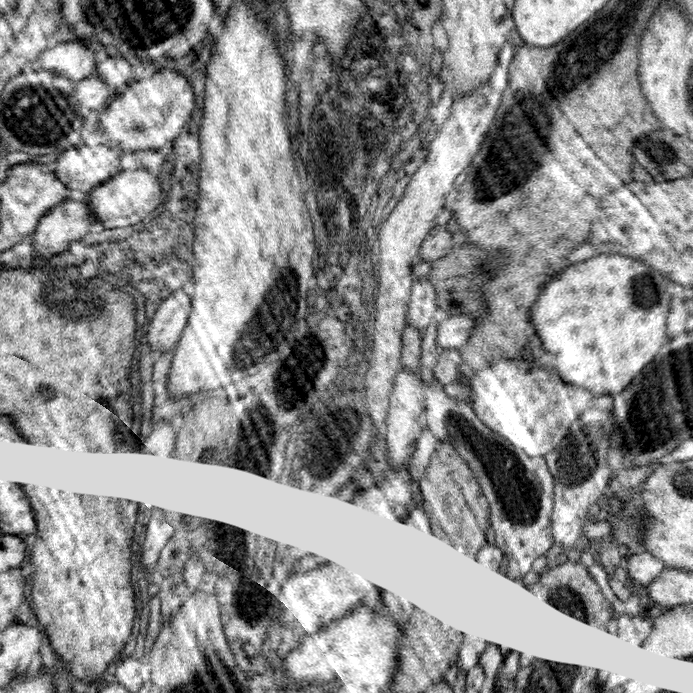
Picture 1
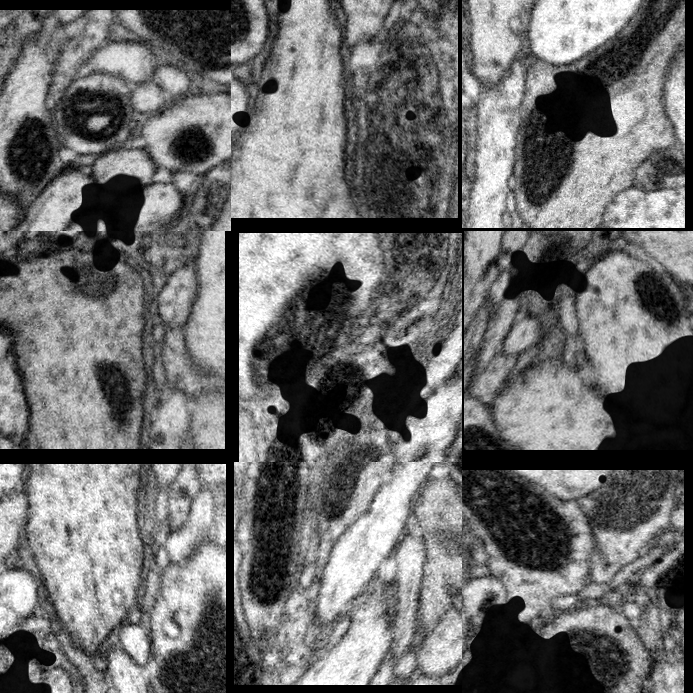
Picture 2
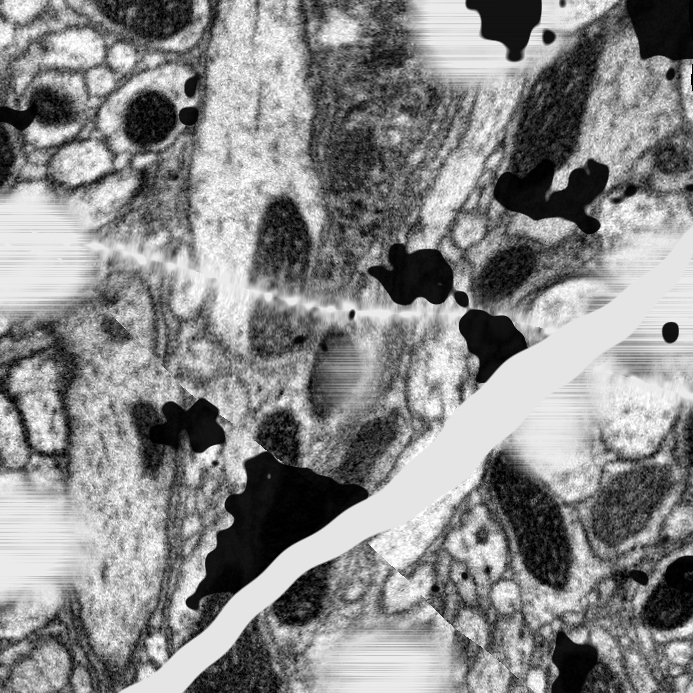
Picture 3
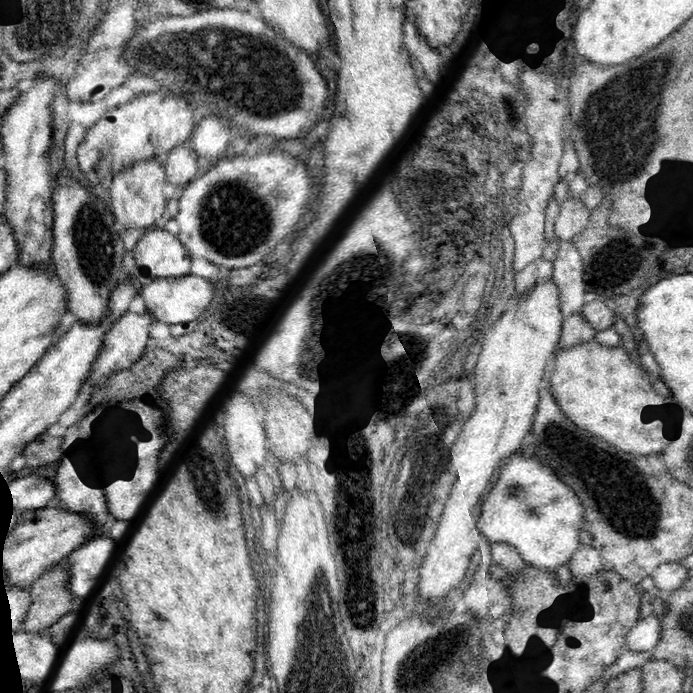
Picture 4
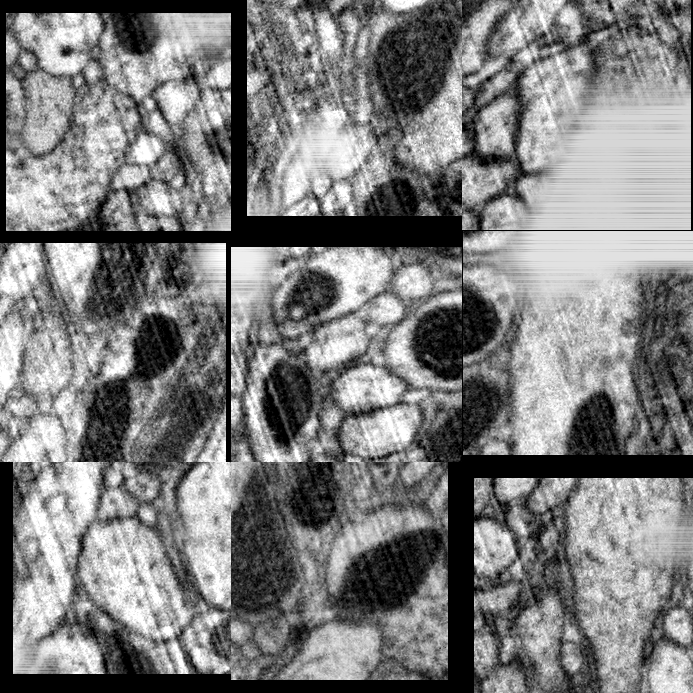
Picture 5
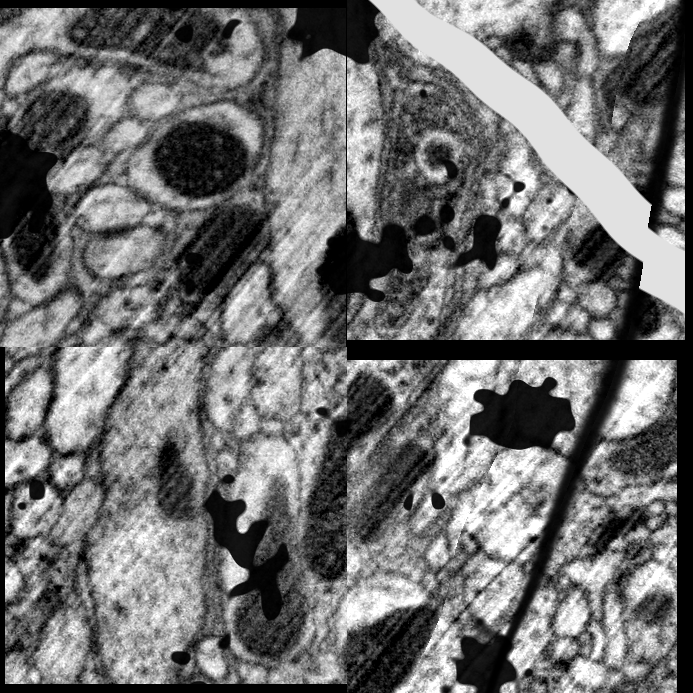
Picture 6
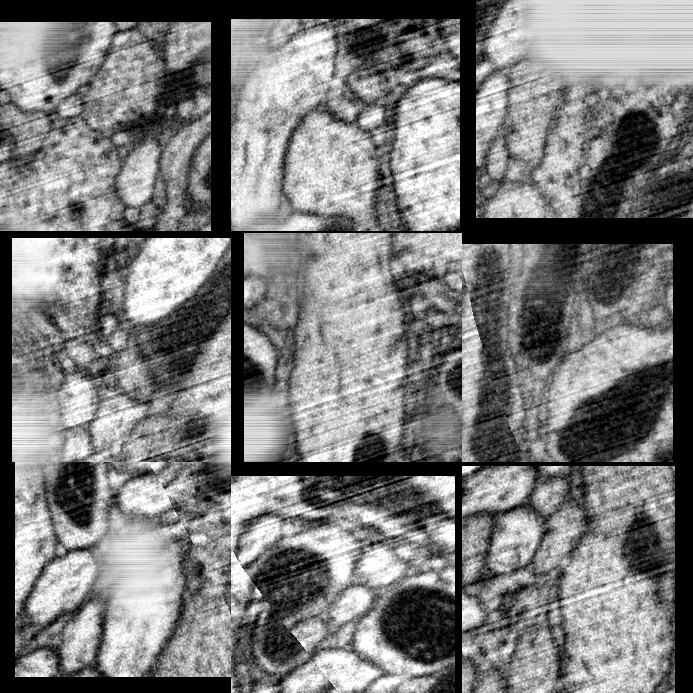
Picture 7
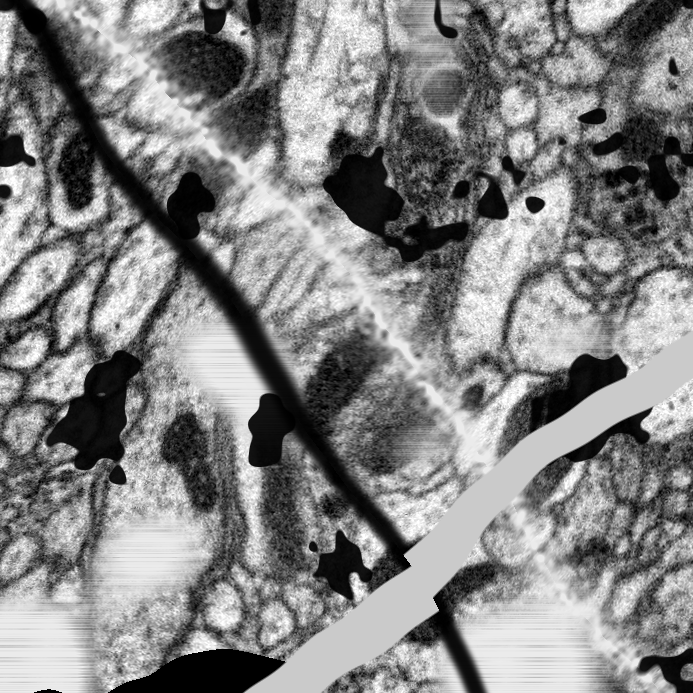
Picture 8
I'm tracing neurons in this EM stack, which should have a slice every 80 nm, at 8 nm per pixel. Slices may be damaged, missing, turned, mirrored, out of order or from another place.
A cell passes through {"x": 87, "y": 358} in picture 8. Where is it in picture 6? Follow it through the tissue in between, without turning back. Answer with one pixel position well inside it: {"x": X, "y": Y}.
{"x": 9, "y": 461}

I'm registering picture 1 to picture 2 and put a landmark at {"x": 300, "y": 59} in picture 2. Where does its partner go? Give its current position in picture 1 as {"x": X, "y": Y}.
{"x": 243, "y": 34}

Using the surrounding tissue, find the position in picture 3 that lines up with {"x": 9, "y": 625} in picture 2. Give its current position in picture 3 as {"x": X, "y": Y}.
{"x": 40, "y": 621}

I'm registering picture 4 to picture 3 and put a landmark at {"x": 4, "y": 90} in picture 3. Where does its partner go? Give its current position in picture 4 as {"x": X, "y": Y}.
{"x": 95, "y": 163}

